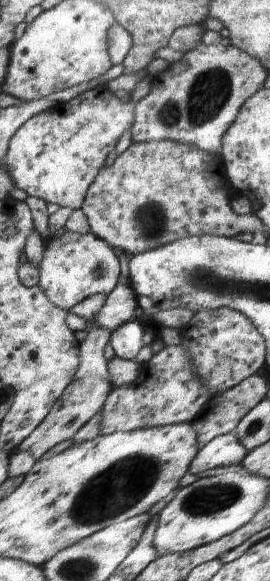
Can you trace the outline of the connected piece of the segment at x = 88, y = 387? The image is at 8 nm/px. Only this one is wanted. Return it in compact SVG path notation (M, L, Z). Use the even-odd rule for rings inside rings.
M96 293L88 298L84 298L82 302L78 302L76 306L72 306L70 312L76 316L86 320L86 330L83 332L83 337L80 337L81 348L81 366L78 367L77 374L74 375L72 382L66 386L60 399L54 403L53 410L49 412L48 418L44 420L33 431L33 434L25 439L24 442L16 448L16 452L30 452L32 458L40 459L50 448L56 446L60 442L73 439L73 436L98 414L98 410L105 406L108 394L112 390L110 384L110 374L106 368L106 358L104 358L104 348L110 340L111 332L106 328L100 328L94 318L101 312L102 306L106 303L108 296L105 294Z

